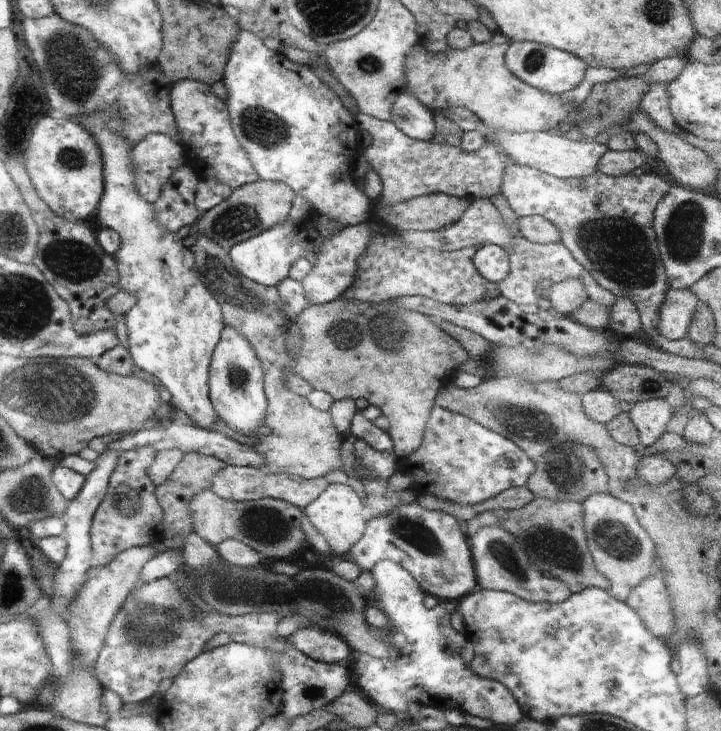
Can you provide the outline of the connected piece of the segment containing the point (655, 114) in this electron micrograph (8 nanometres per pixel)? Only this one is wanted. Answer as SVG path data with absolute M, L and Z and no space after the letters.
M649 84L648 92L642 97L639 108L652 124L656 124L658 130L679 134L680 130L668 108L666 84Z

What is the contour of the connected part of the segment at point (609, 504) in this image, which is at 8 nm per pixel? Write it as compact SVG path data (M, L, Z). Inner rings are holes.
M594 494L582 502L582 510L594 566L608 579L608 594L620 602L627 602L630 590L652 574L656 554L654 542L638 523L633 506L627 501L610 494Z

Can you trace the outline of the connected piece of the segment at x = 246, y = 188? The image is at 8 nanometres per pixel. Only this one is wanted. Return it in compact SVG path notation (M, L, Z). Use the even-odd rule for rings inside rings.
M260 179L231 190L230 196L224 202L202 213L194 225L198 224L198 228L204 232L206 238L210 238L218 246L229 251L236 244L284 222L290 214L294 196L295 192L288 184L282 181L272 182Z

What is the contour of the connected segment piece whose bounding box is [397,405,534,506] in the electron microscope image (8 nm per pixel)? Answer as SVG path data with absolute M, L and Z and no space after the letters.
M434 405L426 422L420 448L410 456L398 459L397 466L400 473L416 474L418 488L422 488L424 492L430 492L436 498L440 492L448 492L441 497L458 502L458 506L470 506L476 502L486 502L510 486L522 486L534 470L534 461L530 462L528 456L508 438L480 426L466 416Z

